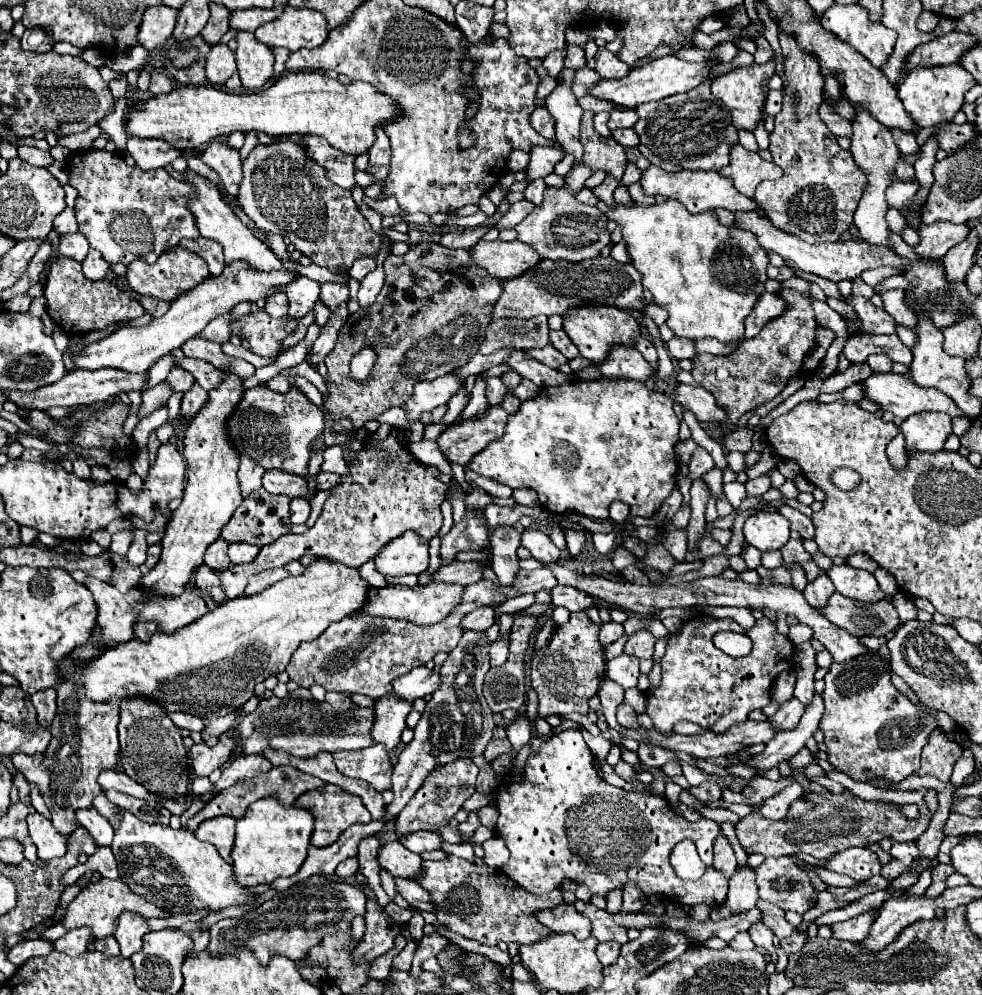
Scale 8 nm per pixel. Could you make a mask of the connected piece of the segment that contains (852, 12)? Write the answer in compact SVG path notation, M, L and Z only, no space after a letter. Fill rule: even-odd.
M832 4L820 18L820 24L832 32L838 40L850 44L856 52L860 52L864 58L868 58L876 68L880 68L888 56L892 54L892 48L896 44L896 38L898 34L890 28L886 28L882 22L872 22L868 18L868 10L860 4L854 4L854 6L844 6L844 4Z

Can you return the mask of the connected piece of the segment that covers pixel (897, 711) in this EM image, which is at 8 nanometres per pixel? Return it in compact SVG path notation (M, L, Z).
M864 654L864 658L852 658L852 662L836 664L832 662L826 674L826 688L822 692L826 712L820 720L820 730L824 732L824 744L828 752L828 762L840 772L848 774L856 782L868 782L874 776L884 776L890 782L900 782L908 774L914 774L920 766L920 750L928 734L938 726L936 720L918 708L890 682L890 674L880 660L880 654Z

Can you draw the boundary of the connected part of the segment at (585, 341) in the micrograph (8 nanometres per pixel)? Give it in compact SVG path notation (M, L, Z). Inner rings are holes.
M584 306L584 310L572 310L572 314L564 314L564 332L578 346L580 356L592 360L594 364L602 364L616 346L634 348L636 338L642 336L640 324L628 312L612 310L612 306Z

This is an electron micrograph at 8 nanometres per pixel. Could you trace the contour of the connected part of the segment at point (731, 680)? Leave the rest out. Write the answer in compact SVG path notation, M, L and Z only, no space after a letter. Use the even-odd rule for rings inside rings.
M706 614L684 622L682 630L668 640L666 654L660 662L660 686L646 690L646 714L652 718L658 732L672 732L678 720L690 720L704 730L726 732L734 724L742 724L754 708L764 708L770 702L770 688L782 670L794 666L794 644L778 634L776 626L762 618L752 630L744 630L734 618L712 618ZM720 630L742 632L752 638L754 648L746 658L732 658L718 650L712 636Z

